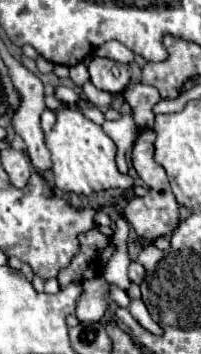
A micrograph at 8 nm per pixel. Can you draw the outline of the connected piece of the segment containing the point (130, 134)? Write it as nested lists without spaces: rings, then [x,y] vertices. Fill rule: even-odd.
[[[122,104],[120,108],[120,118],[114,120],[114,122],[104,122],[102,124],[104,132],[116,142],[116,164],[118,170],[122,174],[128,172],[128,166],[124,162],[124,154],[126,150],[130,150],[134,146],[134,140],[138,138],[138,128],[134,126],[134,120],[132,120],[132,110],[128,108],[128,104]]]

